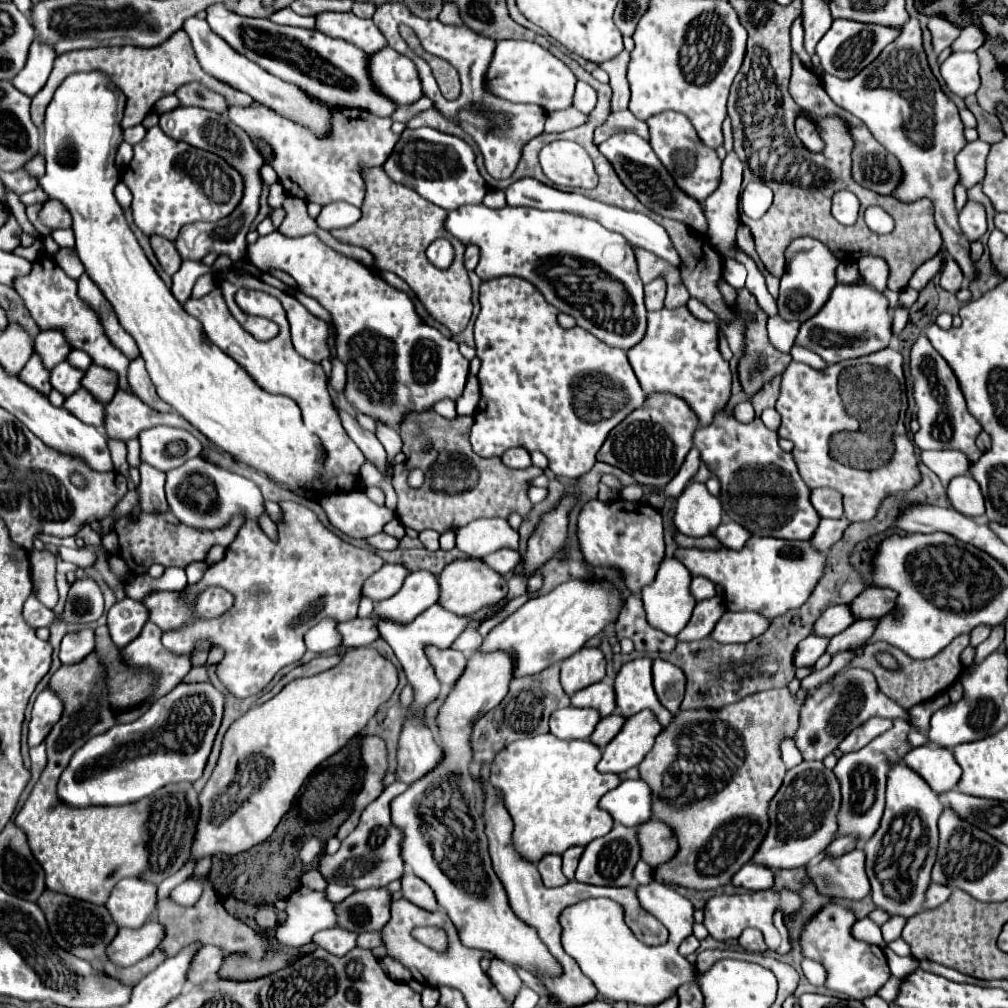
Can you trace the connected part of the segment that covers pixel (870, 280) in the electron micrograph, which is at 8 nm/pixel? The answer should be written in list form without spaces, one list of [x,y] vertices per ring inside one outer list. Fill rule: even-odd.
[[[861,256],[859,258],[859,272],[867,284],[883,292],[887,288],[889,267],[883,258],[876,256]]]

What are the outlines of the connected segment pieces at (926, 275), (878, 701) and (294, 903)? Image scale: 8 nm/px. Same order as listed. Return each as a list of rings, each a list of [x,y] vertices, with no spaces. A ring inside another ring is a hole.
[[[937,254],[935,258],[931,258],[929,262],[925,262],[925,264],[913,274],[909,286],[911,286],[913,290],[921,290],[921,288],[925,288],[925,284],[939,272],[939,266],[941,266],[941,256]]]
[[[845,668],[831,676],[825,684],[817,686],[807,694],[801,710],[799,710],[799,730],[795,734],[797,748],[801,750],[805,760],[823,760],[829,756],[839,742],[857,726],[867,722],[869,718],[907,718],[907,710],[899,708],[893,700],[889,700],[877,686],[875,676],[863,668]]]
[[[299,888],[285,902],[287,918],[277,926],[281,946],[301,948],[311,942],[313,934],[335,926],[333,904],[323,898],[323,892]]]

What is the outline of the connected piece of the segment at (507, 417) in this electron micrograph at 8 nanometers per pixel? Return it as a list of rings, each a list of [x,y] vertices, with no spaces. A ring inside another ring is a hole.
[[[501,276],[501,278],[495,278],[495,280],[483,282],[481,284],[481,292],[479,292],[479,302],[481,302],[481,312],[479,312],[477,320],[475,320],[475,348],[477,348],[477,356],[481,360],[481,370],[477,374],[479,386],[481,386],[481,400],[479,400],[479,406],[477,406],[475,414],[473,414],[473,418],[475,418],[475,424],[471,428],[471,446],[473,446],[473,450],[479,456],[483,456],[483,458],[501,456],[505,450],[515,448],[515,446],[521,446],[521,448],[525,448],[529,452],[539,450],[539,452],[543,452],[547,456],[549,468],[557,476],[565,476],[565,478],[579,478],[579,476],[583,476],[597,462],[595,454],[603,446],[609,430],[613,430],[627,414],[631,414],[631,410],[635,410],[637,406],[643,406],[643,402],[647,398],[643,394],[637,378],[635,378],[633,368],[629,366],[627,354],[621,348],[611,348],[611,346],[599,342],[599,338],[595,338],[593,334],[589,334],[587,330],[583,330],[579,326],[569,328],[569,330],[561,328],[557,324],[557,310],[555,310],[555,306],[551,306],[549,302],[545,302],[543,294],[531,282],[527,282],[523,278],[517,278],[517,276]]]

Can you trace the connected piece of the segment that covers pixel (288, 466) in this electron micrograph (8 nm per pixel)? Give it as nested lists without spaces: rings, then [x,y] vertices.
[[[77,72],[77,74],[67,76],[67,78],[63,80],[63,84],[57,88],[57,92],[55,92],[51,104],[47,106],[47,114],[45,114],[45,132],[43,132],[43,154],[45,154],[45,160],[47,160],[47,172],[45,172],[43,178],[39,178],[39,188],[41,188],[51,200],[59,200],[59,202],[71,212],[71,216],[73,216],[73,232],[75,232],[75,240],[77,240],[77,244],[75,244],[77,256],[79,256],[81,264],[85,266],[85,272],[89,274],[89,278],[99,286],[99,290],[103,292],[103,296],[105,296],[105,298],[109,300],[109,304],[113,306],[113,310],[115,310],[115,314],[117,314],[117,318],[119,318],[119,324],[135,338],[135,342],[137,342],[137,346],[139,346],[139,352],[141,352],[141,358],[145,360],[147,372],[149,372],[149,376],[151,376],[151,382],[153,382],[155,388],[157,388],[157,394],[159,394],[167,404],[171,404],[187,422],[191,422],[201,434],[205,434],[219,450],[231,454],[235,462],[241,462],[241,464],[247,464],[247,466],[251,466],[251,468],[255,468],[255,470],[259,470],[259,472],[265,472],[265,474],[271,476],[275,482],[289,484],[291,490],[293,490],[295,494],[305,494],[305,488],[303,488],[303,486],[307,486],[311,480],[315,480],[315,478],[321,474],[321,466],[323,466],[323,456],[325,456],[325,452],[323,452],[323,448],[321,448],[321,444],[319,444],[317,438],[309,438],[309,436],[305,436],[305,430],[299,430],[299,428],[303,426],[299,406],[297,406],[291,398],[287,398],[287,396],[275,396],[275,394],[269,394],[269,392],[261,390],[261,388],[251,380],[251,376],[249,376],[233,358],[229,358],[223,350],[219,350],[213,342],[209,342],[209,340],[205,338],[203,326],[201,326],[193,316],[189,316],[189,314],[183,310],[183,306],[173,298],[171,290],[167,290],[167,286],[163,284],[163,280],[157,276],[155,268],[151,266],[151,262],[149,262],[147,256],[143,254],[143,250],[141,250],[141,246],[139,246],[135,234],[133,234],[131,228],[127,226],[125,214],[123,214],[121,206],[117,204],[117,200],[115,200],[115,196],[113,196],[113,188],[115,188],[115,184],[119,182],[119,172],[117,172],[117,168],[115,168],[115,152],[117,152],[119,144],[123,142],[123,130],[119,128],[121,116],[123,116],[123,94],[111,84],[111,80],[109,80],[105,74],[101,74],[101,72]]]

